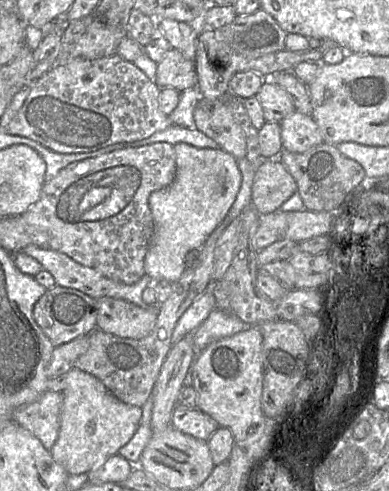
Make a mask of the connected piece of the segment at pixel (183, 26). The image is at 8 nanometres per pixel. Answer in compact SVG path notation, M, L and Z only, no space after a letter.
M162 19L157 21L157 27L161 29L171 48L179 50L186 59L195 61L199 33L194 30L190 23Z

